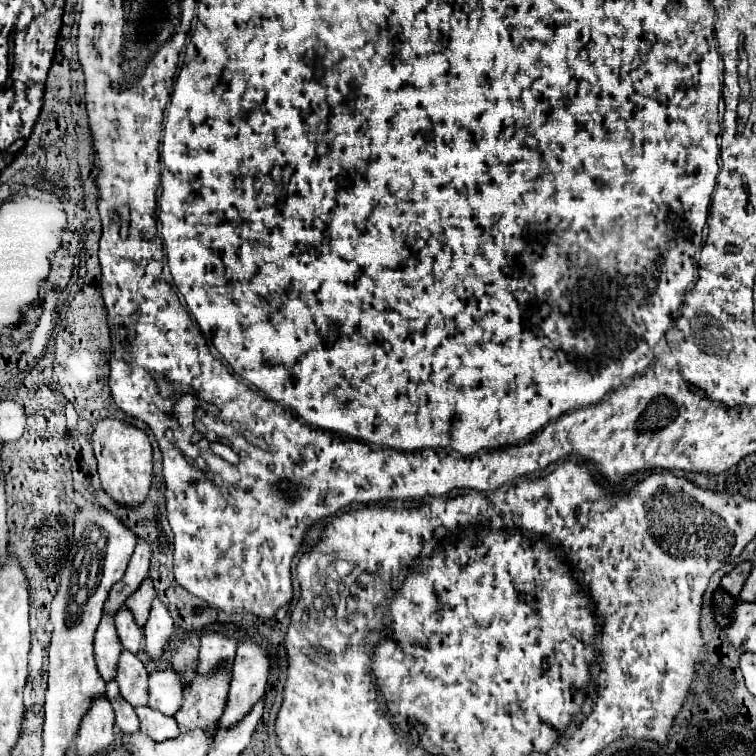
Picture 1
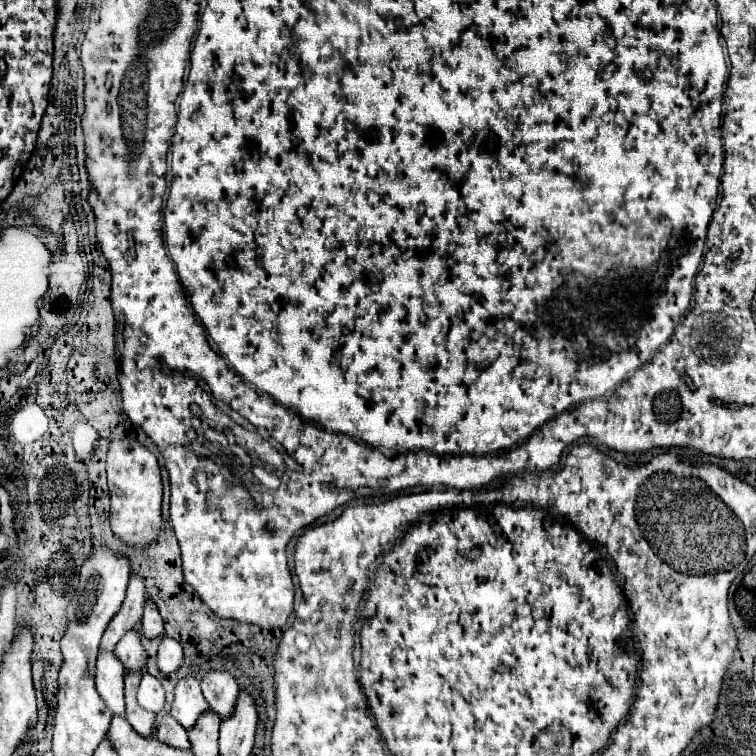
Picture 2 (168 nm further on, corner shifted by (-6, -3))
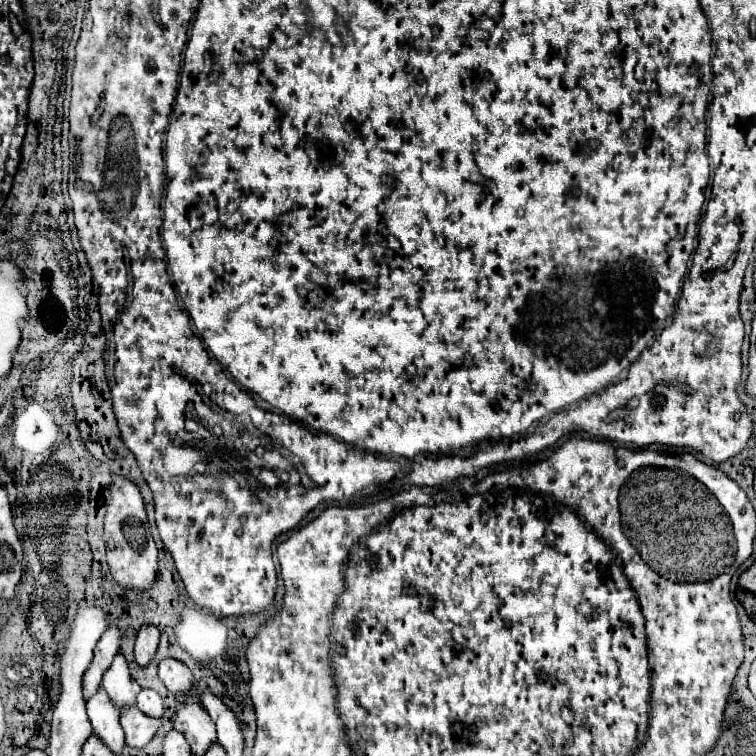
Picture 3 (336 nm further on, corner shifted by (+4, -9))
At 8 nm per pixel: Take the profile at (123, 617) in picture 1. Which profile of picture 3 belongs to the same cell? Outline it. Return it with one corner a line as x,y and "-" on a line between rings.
121,651
113,659
111,667
105,671
105,675
103,675
103,687
105,687
107,695
109,695
109,699
117,707
135,705
135,697
141,691
141,687
139,687
137,681
133,681
131,671
129,671
129,663
123,657

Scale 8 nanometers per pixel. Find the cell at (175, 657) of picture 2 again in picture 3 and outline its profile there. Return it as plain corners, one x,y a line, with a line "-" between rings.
171,657
159,663
159,679
171,693
187,693
195,685
189,667

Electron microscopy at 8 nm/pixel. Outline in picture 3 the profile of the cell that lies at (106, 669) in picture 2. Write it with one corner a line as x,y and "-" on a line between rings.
99,685
97,693
87,699
87,715
93,725
93,731
105,741
113,753
121,753
125,745
125,735
119,725
119,713
113,709
113,703
109,701
109,695
105,693
103,685

